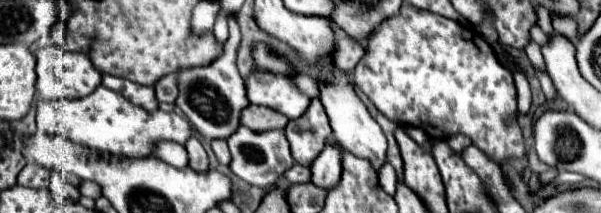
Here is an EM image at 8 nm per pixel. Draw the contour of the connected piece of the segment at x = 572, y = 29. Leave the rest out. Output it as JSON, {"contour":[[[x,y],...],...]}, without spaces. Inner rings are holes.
{"contour":[[[553,16],[553,28],[555,28],[555,34],[561,34],[573,42],[579,40],[579,34],[577,34],[577,22],[569,16]]]}

